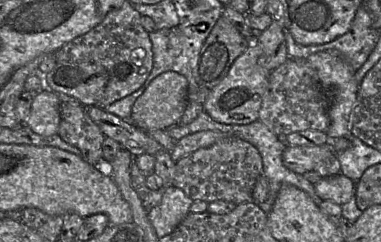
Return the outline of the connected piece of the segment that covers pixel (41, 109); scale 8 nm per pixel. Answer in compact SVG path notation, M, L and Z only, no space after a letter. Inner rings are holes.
M54 91L35 94L31 114L26 123L35 134L48 137L58 134L61 100Z

